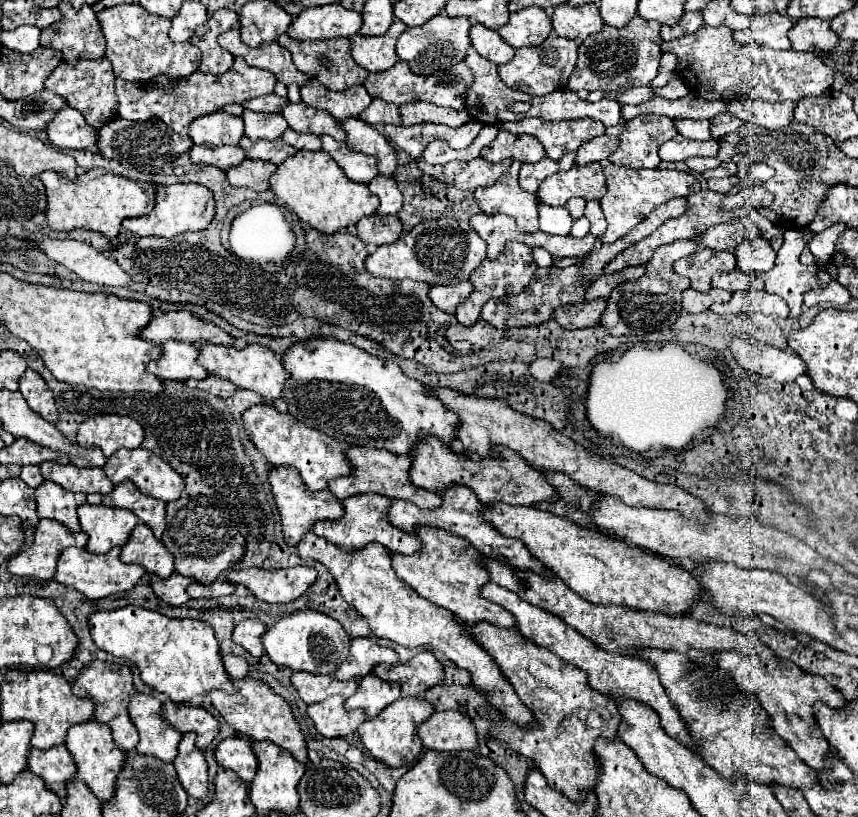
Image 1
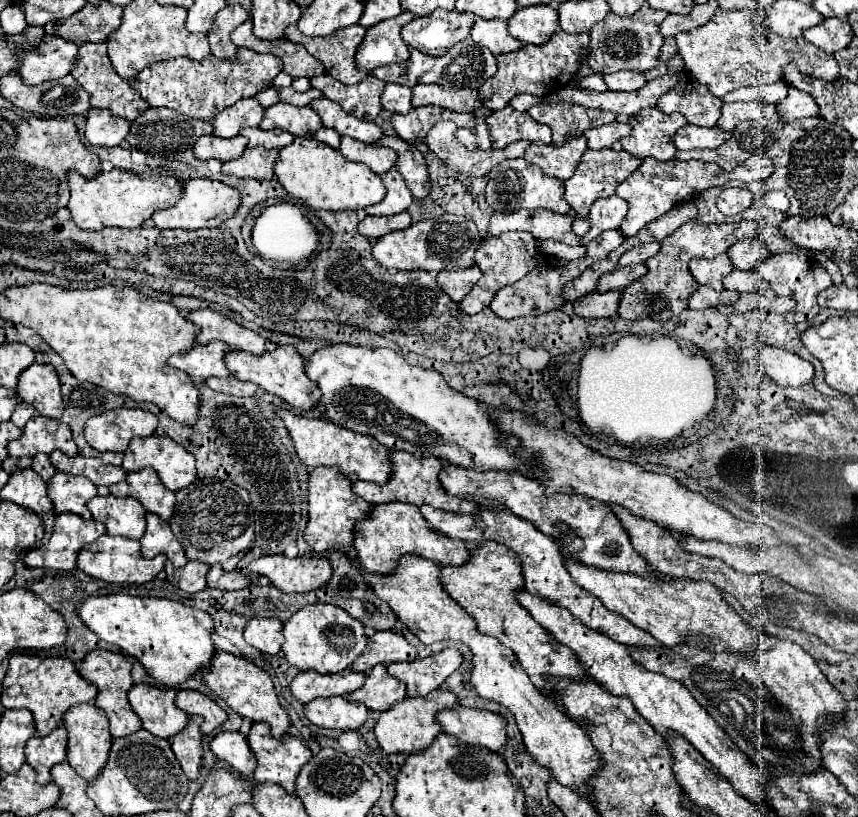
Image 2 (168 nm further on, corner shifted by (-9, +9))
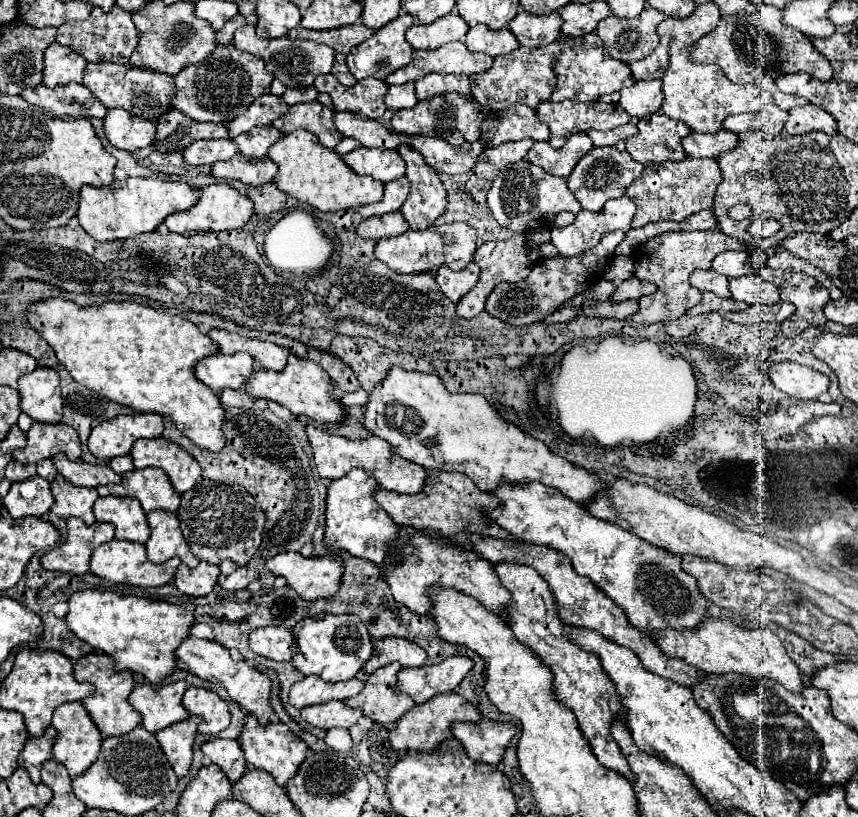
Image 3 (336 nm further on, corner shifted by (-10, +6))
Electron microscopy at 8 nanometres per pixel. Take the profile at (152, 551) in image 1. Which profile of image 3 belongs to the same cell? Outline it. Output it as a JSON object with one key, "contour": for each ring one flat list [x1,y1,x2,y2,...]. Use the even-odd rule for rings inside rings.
{"contour":[[152,511,146,515,148,525,150,525,150,539,146,543,148,559,152,563,164,563,172,557,178,557,182,563,188,567,196,567,200,561,192,555,188,549,188,543,184,541,180,533,180,521,176,513,168,511]]}

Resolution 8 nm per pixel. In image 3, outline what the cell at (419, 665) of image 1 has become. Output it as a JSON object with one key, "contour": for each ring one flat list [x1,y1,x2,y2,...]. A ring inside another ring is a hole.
{"contour":[[448,657,440,665,424,665,416,669,402,669,398,673,398,689,408,693,414,703,424,703,434,695,452,693,460,681,474,667,474,661,468,657]]}

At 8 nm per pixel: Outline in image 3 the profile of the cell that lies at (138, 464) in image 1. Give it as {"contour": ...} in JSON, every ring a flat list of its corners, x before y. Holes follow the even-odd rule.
{"contour":[[160,437,160,439,138,439,132,447,132,459,136,469,160,467,168,473,174,489,184,493,196,485,202,477,198,461,184,451,180,445]]}

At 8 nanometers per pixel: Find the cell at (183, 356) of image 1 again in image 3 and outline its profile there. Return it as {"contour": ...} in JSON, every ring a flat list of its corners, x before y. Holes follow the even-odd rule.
{"contour":[[216,353,196,363,196,377,200,377,204,385,220,395,224,389,242,389,256,369,256,359,252,359,248,353]]}

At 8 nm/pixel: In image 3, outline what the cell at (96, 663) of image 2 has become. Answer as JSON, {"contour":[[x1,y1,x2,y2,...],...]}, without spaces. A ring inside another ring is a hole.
{"contour":[[90,653,90,655,80,657,74,665,74,677,80,683,92,683,96,687,94,695,86,697,82,703,86,705,86,711,90,713,90,717,92,717,94,725,98,727,98,731,102,733,102,737,126,735,134,727,140,725,140,713,134,711,132,705,128,703,128,695,134,689,134,677,128,671,118,673,114,669,112,657,106,657,104,653]]}

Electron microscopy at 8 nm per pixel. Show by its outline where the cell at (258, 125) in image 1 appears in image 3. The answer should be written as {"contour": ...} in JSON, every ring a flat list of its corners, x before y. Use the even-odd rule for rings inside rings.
{"contour":[[310,101,310,103,292,105,286,115,282,115,272,123,272,127,278,129,282,135,294,133,296,129,306,129,314,133,324,147,334,149,342,139,342,135,338,133,332,117,334,117,332,107,320,105,318,101]]}

